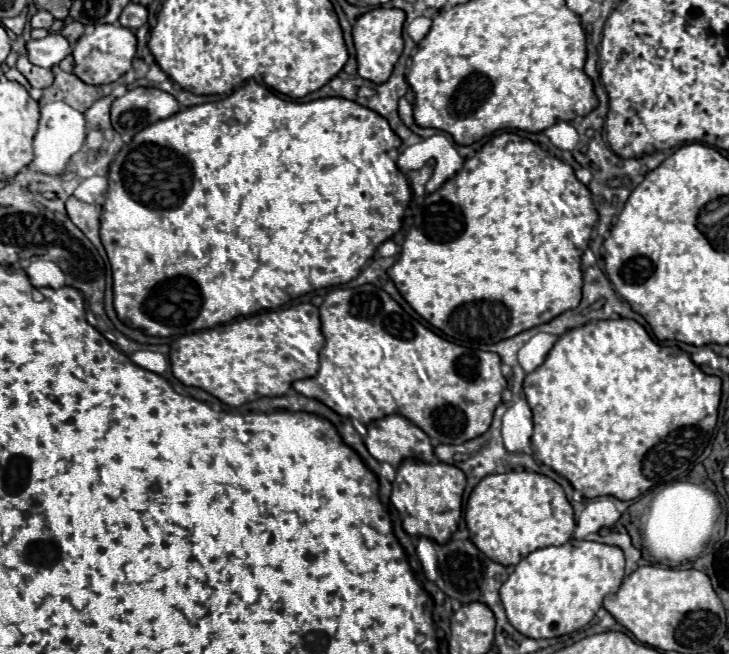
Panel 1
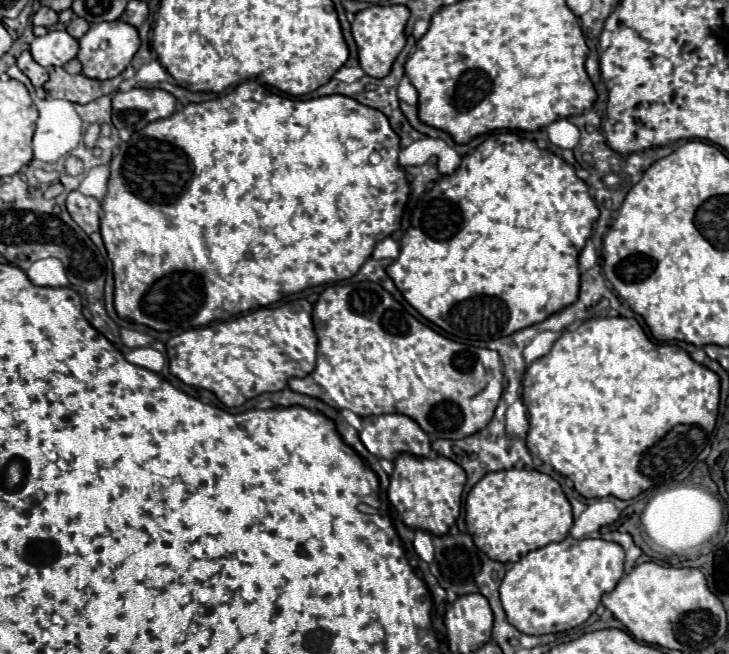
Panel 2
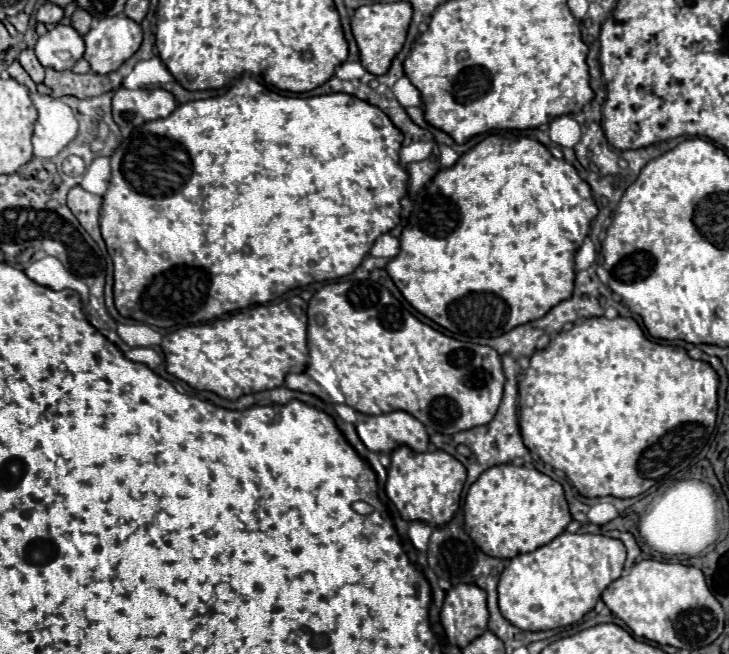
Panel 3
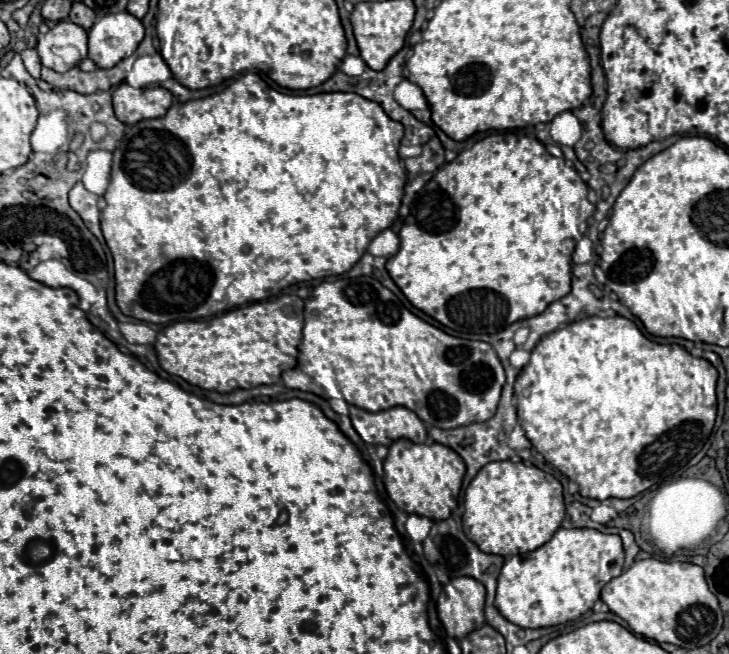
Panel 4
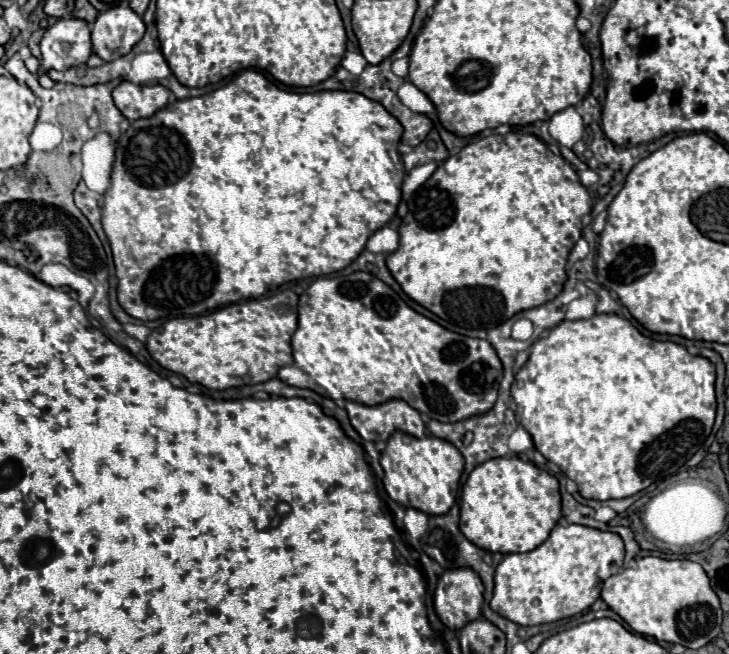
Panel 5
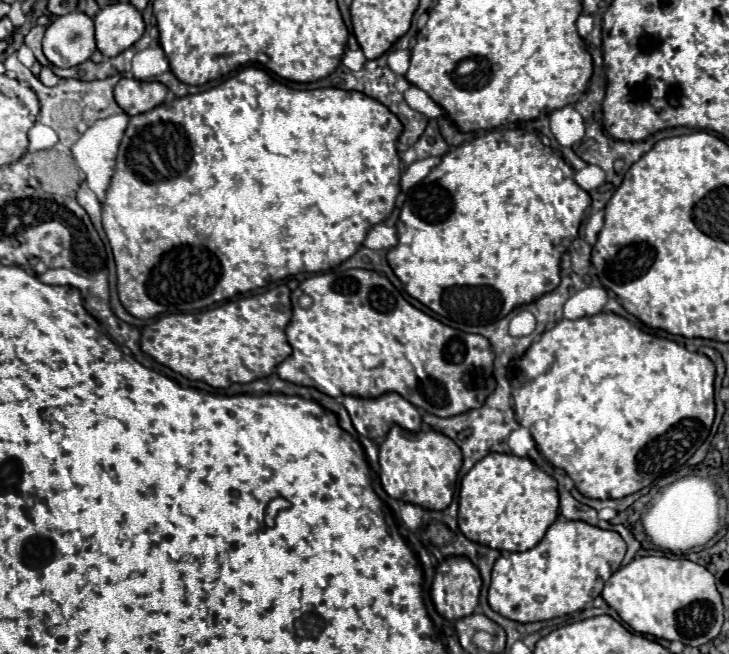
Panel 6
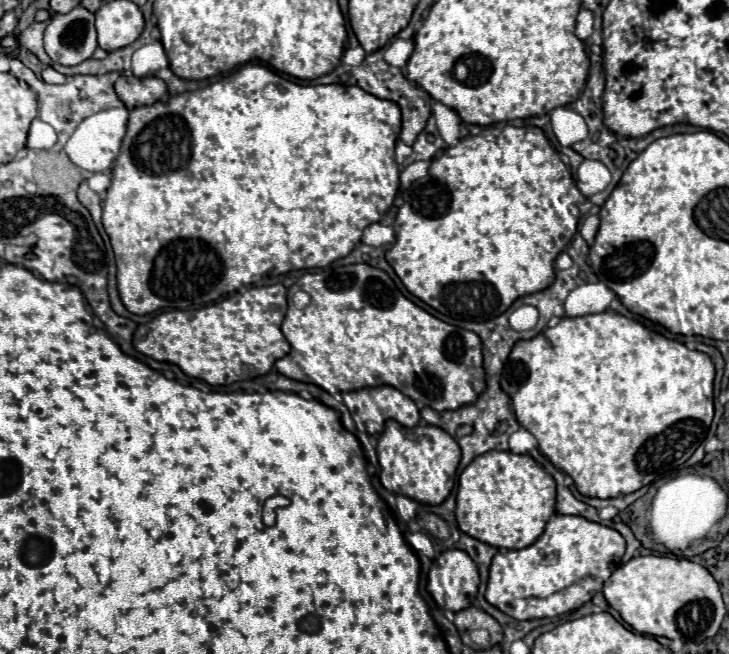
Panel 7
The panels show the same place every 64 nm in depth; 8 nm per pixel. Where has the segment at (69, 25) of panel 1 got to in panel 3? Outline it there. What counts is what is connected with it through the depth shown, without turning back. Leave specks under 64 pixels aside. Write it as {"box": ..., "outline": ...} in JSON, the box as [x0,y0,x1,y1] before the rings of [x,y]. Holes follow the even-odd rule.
{"box":[70,8,92,34],"outline":[[[76,8],[74,14],[70,16],[70,24],[72,24],[80,34],[86,34],[86,32],[90,30],[90,26],[92,26],[92,16],[90,16],[86,10]]]}

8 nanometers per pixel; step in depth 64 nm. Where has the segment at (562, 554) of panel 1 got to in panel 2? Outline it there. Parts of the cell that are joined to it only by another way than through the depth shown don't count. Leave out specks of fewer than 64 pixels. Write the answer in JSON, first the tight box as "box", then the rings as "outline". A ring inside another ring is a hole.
{"box":[500,538,624,634],"outline":[[[572,538],[552,542],[522,556],[504,576],[500,584],[500,602],[508,622],[524,634],[552,634],[580,626],[598,608],[604,592],[610,592],[624,574],[624,548],[602,538]]]}

